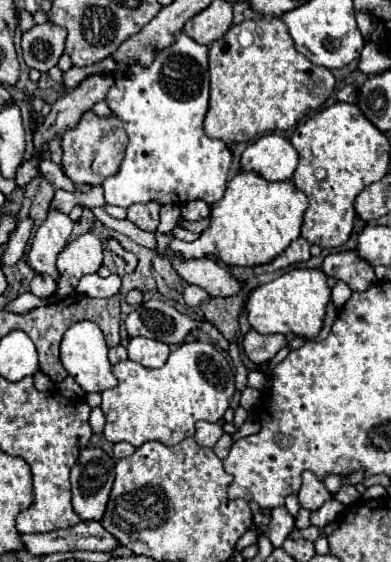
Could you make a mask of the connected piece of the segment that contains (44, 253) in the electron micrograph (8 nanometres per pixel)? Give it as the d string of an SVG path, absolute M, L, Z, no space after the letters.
M49 210L47 220L39 226L39 230L33 236L33 244L25 260L27 266L33 268L37 274L49 274L53 278L59 278L55 260L59 252L65 248L71 236L71 228L73 222L67 214Z

